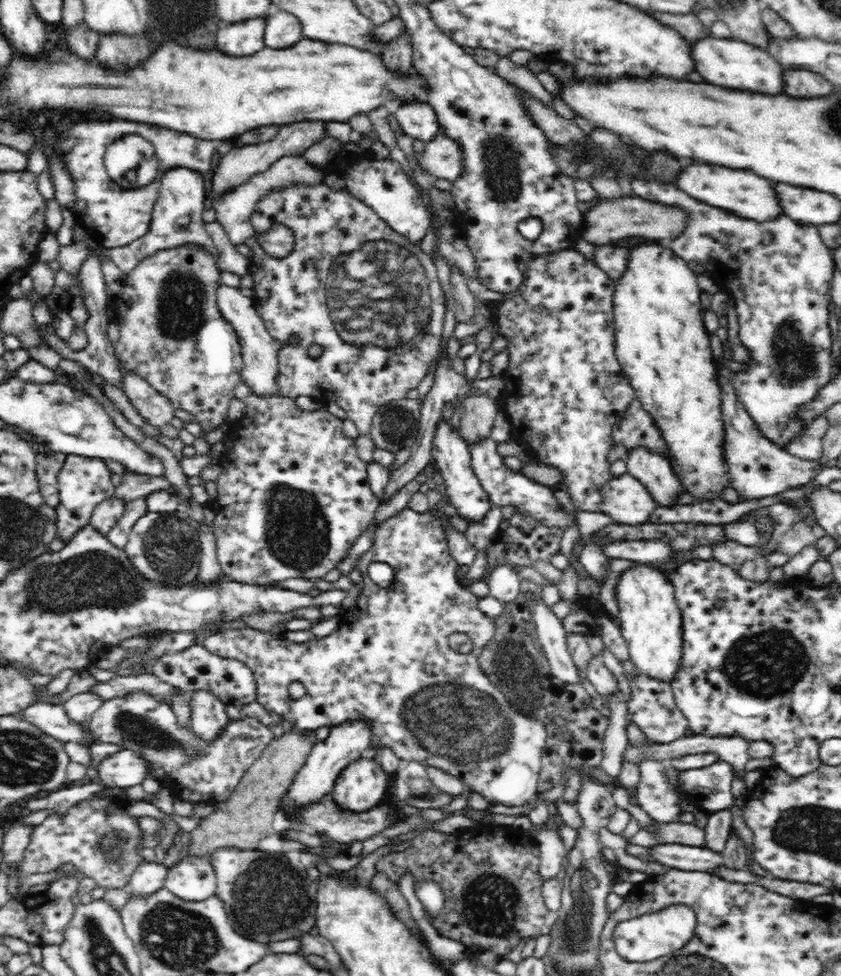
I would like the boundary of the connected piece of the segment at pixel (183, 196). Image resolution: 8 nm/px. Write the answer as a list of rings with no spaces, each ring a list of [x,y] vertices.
[[[174,168],[165,172],[161,180],[161,185],[162,188],[154,204],[154,210],[152,210],[150,228],[148,228],[146,234],[142,238],[126,244],[126,246],[98,249],[98,258],[100,260],[106,260],[105,258],[108,257],[127,276],[145,261],[145,258],[162,250],[174,249],[176,246],[186,244],[186,242],[203,244],[218,262],[218,251],[216,251],[214,243],[212,243],[205,230],[206,223],[202,220],[205,203],[208,202],[202,173],[190,170],[189,168]]]

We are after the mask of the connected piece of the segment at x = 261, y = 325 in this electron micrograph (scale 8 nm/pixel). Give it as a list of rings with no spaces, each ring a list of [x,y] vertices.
[[[219,283],[217,290],[217,305],[222,316],[232,323],[241,347],[243,367],[241,379],[251,390],[255,397],[274,397],[280,395],[280,385],[278,385],[278,354],[281,344],[269,334],[265,322],[258,315],[257,307],[253,298],[242,296],[239,289],[225,287]]]

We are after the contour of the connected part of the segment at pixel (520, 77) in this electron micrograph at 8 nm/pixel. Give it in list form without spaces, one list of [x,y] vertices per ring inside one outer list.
[[[509,56],[500,57],[493,70],[497,70],[500,77],[525,90],[529,96],[549,106],[552,104],[552,95],[541,85],[537,77],[526,66],[513,63]]]

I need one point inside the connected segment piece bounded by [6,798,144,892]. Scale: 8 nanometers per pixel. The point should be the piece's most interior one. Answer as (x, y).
(75, 837)

